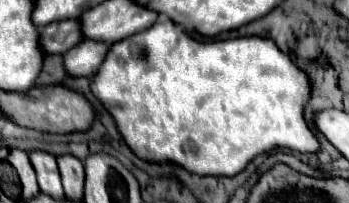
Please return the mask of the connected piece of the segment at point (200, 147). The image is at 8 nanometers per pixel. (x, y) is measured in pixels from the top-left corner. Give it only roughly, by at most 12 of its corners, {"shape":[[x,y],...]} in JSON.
{"shape":[[161,17],[89,87],[147,163],[319,149],[271,39]]}

